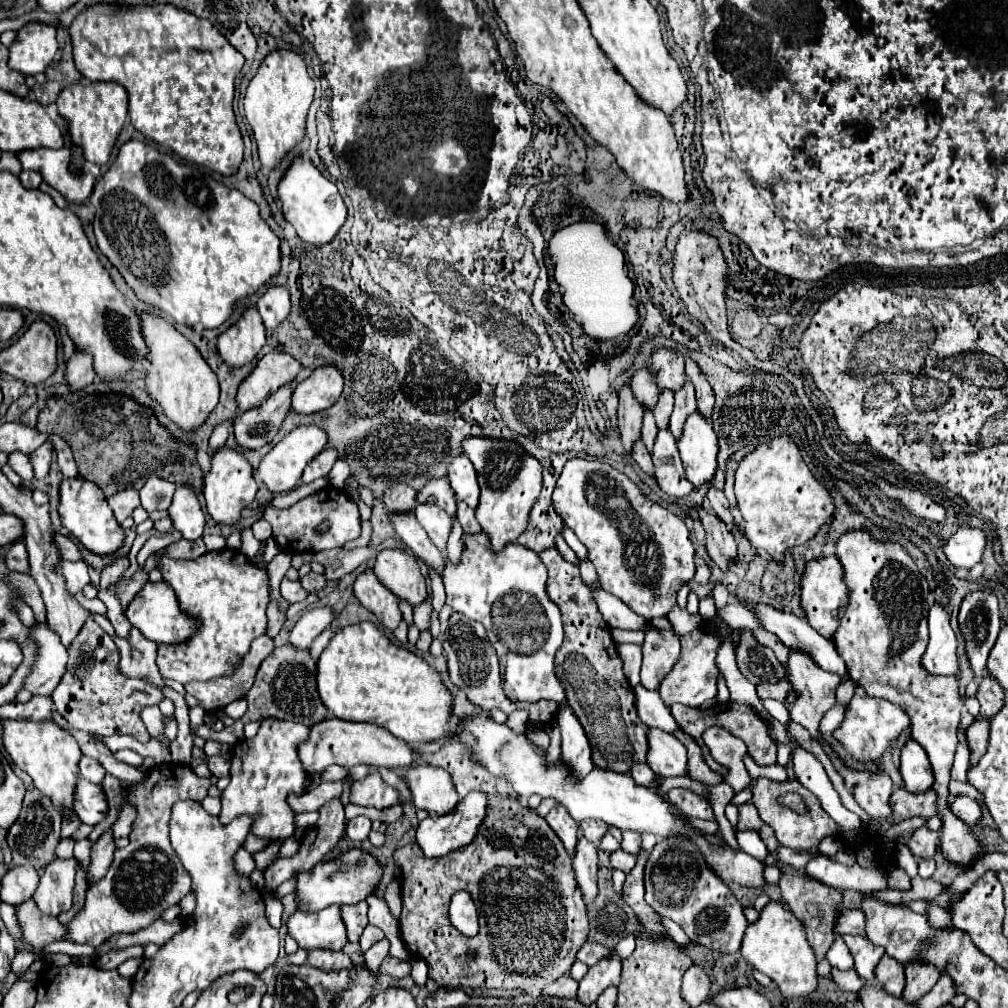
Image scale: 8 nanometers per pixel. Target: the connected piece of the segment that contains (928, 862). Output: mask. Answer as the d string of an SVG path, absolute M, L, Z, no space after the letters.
M919 858L917 864L919 864L919 876L921 878L933 876L933 872L935 872L935 860L933 858Z

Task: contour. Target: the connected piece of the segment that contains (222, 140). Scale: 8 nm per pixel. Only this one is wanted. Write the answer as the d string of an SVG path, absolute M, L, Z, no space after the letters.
M93 4L85 8L69 28L73 60L77 70L91 82L119 82L129 94L129 118L135 130L155 144L173 150L179 158L195 162L219 174L231 176L243 160L243 136L233 114L235 76L243 66L243 56L207 20L189 14L173 4L115 6Z

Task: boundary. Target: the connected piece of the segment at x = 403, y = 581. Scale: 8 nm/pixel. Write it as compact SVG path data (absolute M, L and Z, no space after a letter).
M381 550L375 560L375 576L395 596L407 600L411 606L427 598L425 578L419 572L419 564L403 550Z

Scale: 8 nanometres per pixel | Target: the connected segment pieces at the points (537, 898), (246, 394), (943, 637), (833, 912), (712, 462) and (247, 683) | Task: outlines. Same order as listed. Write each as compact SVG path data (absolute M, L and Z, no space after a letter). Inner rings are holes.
M499 798L489 806L487 818L479 828L475 842L453 850L441 858L427 858L421 854L419 844L407 844L395 850L395 864L401 870L401 936L407 950L415 958L423 958L429 964L429 976L445 988L461 986L493 986L493 988L517 988L527 994L541 994L541 990L561 978L575 962L577 950L585 944L589 922L581 890L577 886L571 856L559 842L557 834L537 816L533 810L523 808L515 798ZM455 890L471 890L475 904L479 906L481 930L475 938L465 938L449 922L449 900ZM475 950L477 958L467 958L467 952Z
M273 352L265 354L253 372L239 384L237 390L237 406L241 412L259 406L269 394L273 394L279 386L293 382L301 370L301 364L289 354Z
M939 602L929 610L929 646L923 656L923 666L927 666L927 672L939 676L959 672L957 636L951 628L949 612Z
M777 862L777 868L781 870L779 888L781 888L781 894L783 894L783 900L787 902L791 912L805 924L807 940L811 942L817 960L823 960L829 946L835 940L833 926L835 926L835 918L837 918L837 908L839 908L839 902L841 902L841 890L835 890L835 888L831 888L827 884L821 884L819 880L799 872L797 868L793 868L789 864Z
M693 412L687 416L683 434L677 440L687 478L695 488L709 482L717 470L717 434L705 416Z
M259 636L253 640L249 652L239 660L237 670L233 676L215 678L211 682L191 682L185 684L185 690L193 694L199 700L199 706L205 712L219 712L229 702L239 700L247 694L247 690L253 686L255 674L261 666L261 662L273 652L273 640L267 636Z

